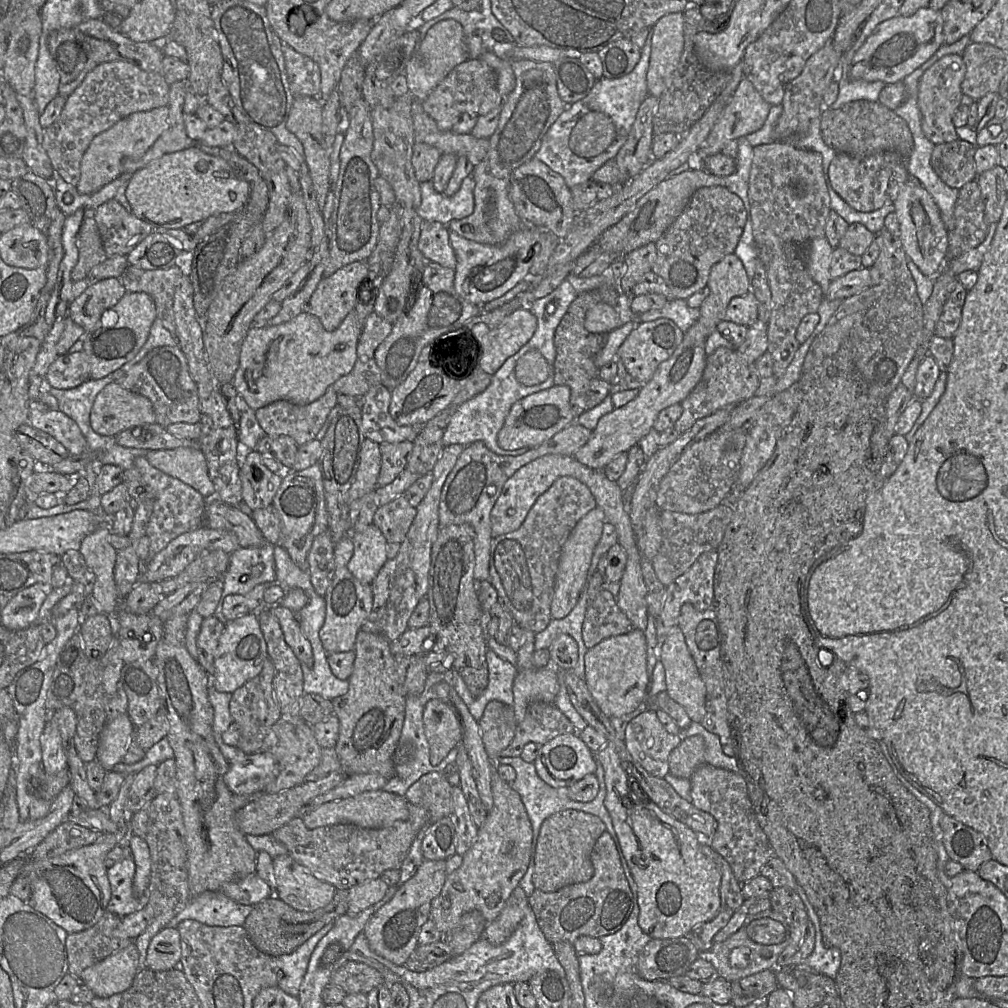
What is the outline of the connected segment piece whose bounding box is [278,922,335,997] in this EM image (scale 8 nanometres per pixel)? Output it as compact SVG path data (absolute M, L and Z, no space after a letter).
M330 922L290 954L279 956L279 966L284 973L279 987L286 993L298 997L307 972L310 958L318 943L334 928Z

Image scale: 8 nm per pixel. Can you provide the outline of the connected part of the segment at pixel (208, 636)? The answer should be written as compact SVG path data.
M215 615L203 618L199 634L197 636L197 660L206 673L212 677L215 673L215 652L225 626L226 621L224 621L223 618L216 617Z

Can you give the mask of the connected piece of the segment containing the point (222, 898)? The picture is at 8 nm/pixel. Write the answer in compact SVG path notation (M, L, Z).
M205 891L192 898L167 927L177 928L184 920L192 919L209 926L244 926L254 906L235 902L222 891Z

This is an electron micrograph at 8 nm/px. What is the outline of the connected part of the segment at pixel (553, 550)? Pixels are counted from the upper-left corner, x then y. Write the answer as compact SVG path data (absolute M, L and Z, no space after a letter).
M563 476L536 500L519 529L492 538L488 581L498 593L498 602L511 613L514 624L523 630L537 634L550 623L551 602L563 544L577 522L596 506L593 494L584 483L577 478Z

